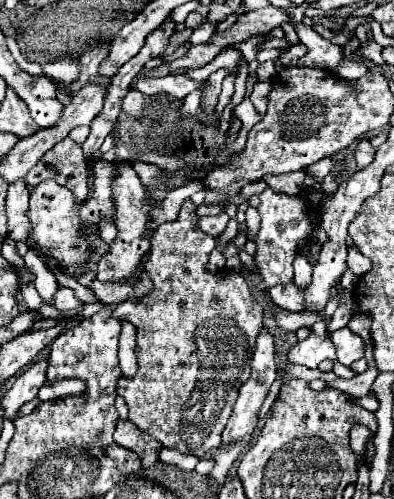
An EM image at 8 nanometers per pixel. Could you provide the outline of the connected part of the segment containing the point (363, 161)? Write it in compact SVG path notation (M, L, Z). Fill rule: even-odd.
M364 137L358 145L356 145L356 163L358 163L358 167L362 169L362 167L366 167L366 165L370 165L372 161L374 161L374 155L376 155L376 149L370 145L370 139L368 137Z

